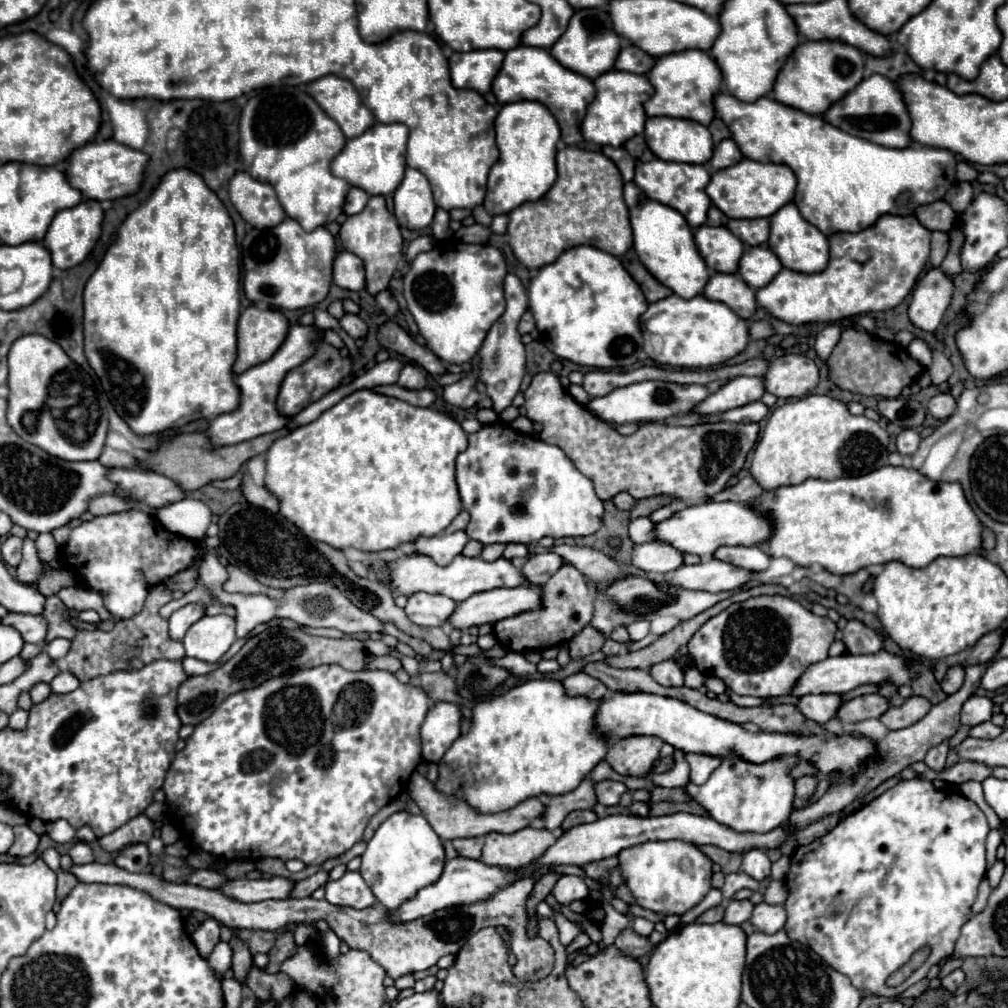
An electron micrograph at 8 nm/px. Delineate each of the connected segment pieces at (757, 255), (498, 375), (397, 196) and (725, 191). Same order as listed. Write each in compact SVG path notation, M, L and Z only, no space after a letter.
M748 246L740 260L740 276L750 284L754 290L764 288L774 280L774 276L782 270L782 264L768 246Z
M508 274L504 280L504 296L506 296L506 312L494 322L494 326L490 328L478 356L482 358L480 362L480 380L486 384L486 392L492 398L492 410L496 414L502 414L502 410L506 410L508 406L512 406L512 400L516 396L516 392L520 390L520 382L524 376L524 366L526 366L526 354L524 354L524 344L520 340L520 334L516 330L518 320L522 318L522 314L528 310L528 300L526 300L526 290L520 282L518 276Z
M406 168L406 176L394 192L394 216L400 226L408 230L420 230L432 224L436 204L432 198L430 182L422 172Z
M740 160L738 164L718 170L712 174L706 194L728 218L768 218L778 208L794 200L796 176L788 166L782 164L762 164L754 160Z

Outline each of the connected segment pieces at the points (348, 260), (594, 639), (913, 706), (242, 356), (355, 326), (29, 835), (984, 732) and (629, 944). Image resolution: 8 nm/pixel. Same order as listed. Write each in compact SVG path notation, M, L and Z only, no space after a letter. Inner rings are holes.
M340 252L334 260L334 284L346 290L364 290L366 274L362 272L362 260L352 252Z
M586 626L578 636L574 636L570 640L570 644L568 644L570 656L572 658L586 658L586 656L598 652L606 640L608 640L608 636L598 632L594 626Z
M910 696L902 706L898 706L898 708L890 706L880 716L880 722L888 730L902 730L902 728L908 728L910 724L916 724L918 720L922 720L922 716L926 716L926 712L930 712L930 708L932 708L932 704L924 696Z
M250 306L238 320L238 358L234 374L242 374L248 368L270 360L288 334L288 320L280 310L260 310Z
M344 314L344 318L340 320L340 326L352 336L352 338L364 338L368 334L368 326L366 322L356 316L356 314Z
M14 826L14 834L16 834L16 840L8 850L8 854L20 856L20 858L30 856L38 846L38 834L32 832L28 826Z
M982 722L978 726L972 726L968 736L974 736L974 738L996 738L1004 728L998 728L994 726L992 722Z
M624 928L624 930L618 934L614 946L618 948L618 952L620 952L622 956L628 956L628 958L634 958L634 960L646 956L646 954L654 948L654 944L652 944L648 938L638 936L632 928Z

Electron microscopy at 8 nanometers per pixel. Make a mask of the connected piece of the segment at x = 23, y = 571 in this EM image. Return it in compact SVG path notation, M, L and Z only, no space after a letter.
M30 538L24 540L22 554L24 554L24 558L22 558L20 566L18 566L16 580L22 582L22 584L32 584L44 574L44 562L40 560L38 550L36 550L36 546L34 546L34 542Z

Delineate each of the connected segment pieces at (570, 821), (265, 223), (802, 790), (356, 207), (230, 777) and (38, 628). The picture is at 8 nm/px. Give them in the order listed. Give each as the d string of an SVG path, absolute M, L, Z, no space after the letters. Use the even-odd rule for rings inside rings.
M576 810L576 812L570 812L566 816L566 820L562 822L562 830L570 830L574 826L580 826L580 824L590 824L590 822L596 822L596 814L592 810Z
M238 172L230 180L230 200L240 216L254 228L274 228L274 224L286 218L274 188L254 180L246 172Z
M794 776L794 808L802 808L814 794L818 780L810 776Z
M350 188L348 196L346 196L346 204L344 204L344 212L348 216L362 212L362 208L368 204L368 194L362 188Z
M316 666L310 670L292 670L288 674L270 678L262 682L256 688L236 692L228 696L204 722L200 722L192 736L186 738L186 746L176 752L176 758L166 774L164 780L164 794L166 794L166 806L176 826L190 834L190 840L196 848L226 858L226 860L260 860L266 856L280 858L280 860L292 860L298 858L306 864L320 866L324 860L340 856L348 852L356 842L362 840L364 828L370 822L370 818L388 802L392 802L400 790L406 786L408 778L412 776L414 768L422 760L422 742L420 742L420 726L428 712L428 696L422 688L416 688L412 684L402 684L394 678L394 674L386 670L360 670L350 672L342 666Z
M8 614L6 618L2 618L4 624L14 626L24 642L42 642L46 640L46 632L48 632L48 620L44 616L30 616L30 614Z

